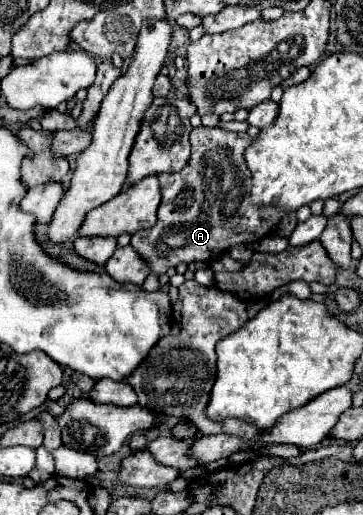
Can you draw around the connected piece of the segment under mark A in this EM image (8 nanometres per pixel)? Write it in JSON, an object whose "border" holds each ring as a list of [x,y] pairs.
{"border":[[[194,128],[190,132],[192,154],[178,174],[160,174],[162,202],[154,228],[132,234],[132,248],[148,262],[150,274],[166,274],[178,264],[210,262],[228,248],[254,244],[264,238],[282,212],[272,206],[250,204],[250,172],[244,162],[244,150],[252,144],[246,132],[228,132],[216,128]]]}

